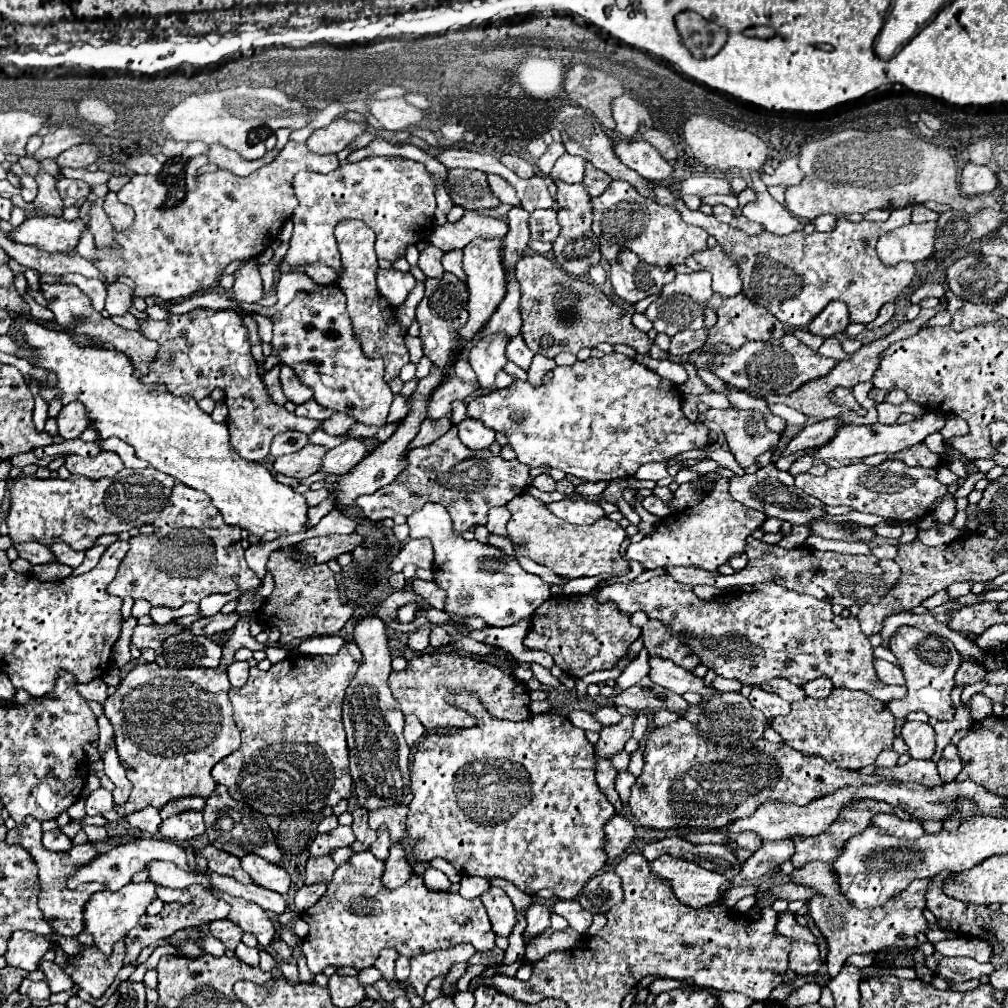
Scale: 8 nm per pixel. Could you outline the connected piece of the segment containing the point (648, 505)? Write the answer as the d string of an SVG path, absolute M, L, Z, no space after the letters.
M648 496L648 498L642 498L642 506L648 510L648 512L652 512L652 514L656 514L658 518L664 518L664 516L668 516L670 514L670 510L662 504L662 500L658 498L658 496Z

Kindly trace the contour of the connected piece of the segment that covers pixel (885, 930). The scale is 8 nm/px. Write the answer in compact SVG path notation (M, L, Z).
M810 862L810 864L804 864L802 868L796 868L790 876L792 882L812 886L814 890L818 890L820 894L826 896L826 898L808 900L808 904L810 904L808 916L816 922L816 926L828 940L830 952L826 956L826 964L828 964L828 974L832 978L842 970L844 960L852 954L876 954L876 952L884 952L890 948L914 950L918 946L916 936L928 932L928 920L924 918L924 910L926 910L926 890L928 890L930 878L910 882L910 886L906 890L902 890L900 894L896 894L894 898L890 898L886 904L882 904L878 908L858 910L850 902L846 902L846 898L840 894L838 886L836 886L836 876L832 872L834 870L830 864Z

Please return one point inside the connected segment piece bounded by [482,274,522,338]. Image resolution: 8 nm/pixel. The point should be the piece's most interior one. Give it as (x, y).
(506, 320)

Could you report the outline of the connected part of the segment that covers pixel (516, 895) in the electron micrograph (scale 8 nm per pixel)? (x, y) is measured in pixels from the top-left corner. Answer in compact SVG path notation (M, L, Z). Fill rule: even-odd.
M496 878L496 880L492 880L492 884L498 886L498 888L502 888L502 890L510 896L510 900L514 902L514 908L516 908L518 912L526 912L526 908L532 906L532 902L534 902L534 896L530 896L530 894L518 890L518 888L516 888L512 882L508 882L508 880Z

